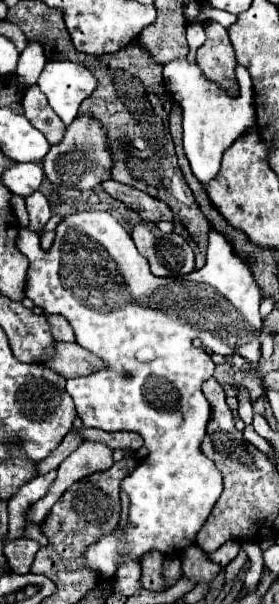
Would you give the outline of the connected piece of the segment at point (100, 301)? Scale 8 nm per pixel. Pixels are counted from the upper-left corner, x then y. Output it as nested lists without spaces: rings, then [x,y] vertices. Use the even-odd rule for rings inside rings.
[[[80,209],[66,215],[56,225],[56,239],[49,251],[41,249],[39,235],[27,227],[20,229],[16,246],[29,260],[26,297],[30,297],[46,313],[64,315],[74,329],[76,343],[90,353],[96,353],[96,357],[104,363],[104,369],[100,371],[66,381],[66,391],[74,399],[80,421],[84,427],[96,427],[102,431],[136,431],[142,435],[144,447],[148,449],[146,459],[122,479],[122,491],[130,497],[126,523],[120,523],[96,543],[88,545],[82,555],[84,565],[104,579],[112,579],[118,571],[120,559],[128,557],[140,561],[150,551],[158,551],[162,555],[186,551],[190,545],[196,545],[200,527],[204,527],[212,507],[222,495],[222,475],[212,459],[208,459],[200,449],[210,421],[210,403],[200,387],[208,377],[212,377],[214,369],[205,349],[210,347],[214,353],[222,355],[238,353],[252,365],[256,365],[260,357],[258,333],[262,329],[262,319],[258,307],[262,297],[250,267],[232,253],[224,235],[210,231],[206,263],[202,269],[184,275],[184,279],[156,277],[150,273],[148,261],[138,253],[128,231],[108,211],[100,209]],[[80,277],[84,279],[84,289],[78,299],[92,303],[92,307],[78,301],[76,291],[72,291],[72,287],[80,283]],[[230,285],[240,287],[234,289]],[[194,339],[198,339],[202,346],[194,345]]]

